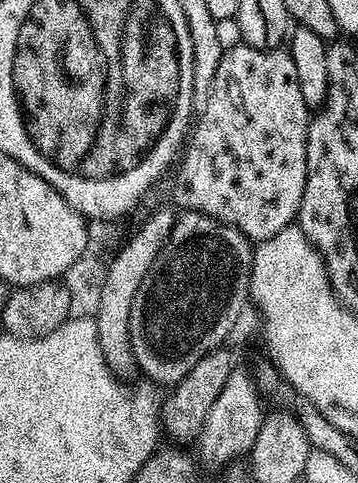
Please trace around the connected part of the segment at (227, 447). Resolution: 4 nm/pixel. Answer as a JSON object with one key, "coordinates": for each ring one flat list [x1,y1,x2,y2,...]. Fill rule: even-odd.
{"coordinates":[[231,372,219,395,215,395,215,403,211,403,211,411,207,411,207,419,203,419,201,432,195,438,198,453,196,456,201,456,209,465,225,467,236,462,233,460,240,453,241,456,248,454,249,448,255,443,255,435,259,435,259,427,263,420,261,404,262,400,250,374]]}

